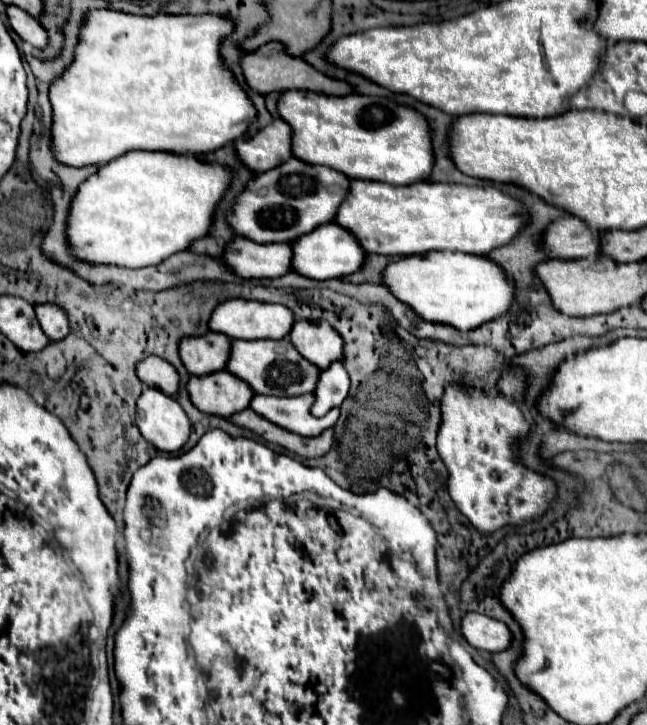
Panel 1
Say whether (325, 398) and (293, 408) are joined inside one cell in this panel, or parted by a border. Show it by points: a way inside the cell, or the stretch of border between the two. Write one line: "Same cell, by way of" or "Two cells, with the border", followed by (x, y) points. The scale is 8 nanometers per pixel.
Two cells, with the border (314, 394), (315, 403), (311, 408), (312, 415), (323, 417), (330, 409), (334, 407), (340, 408)

